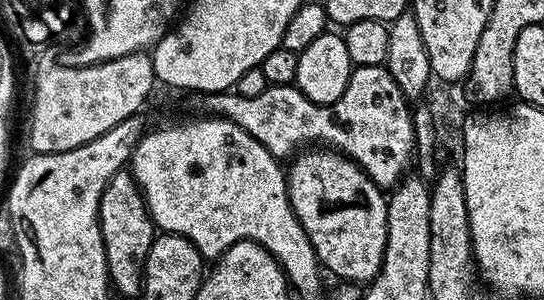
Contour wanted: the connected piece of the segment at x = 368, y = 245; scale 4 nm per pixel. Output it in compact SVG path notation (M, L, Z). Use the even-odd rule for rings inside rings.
M310 147L299 152L289 165L286 194L296 219L310 237L319 266L346 283L371 282L381 271L386 250L387 194L352 158L337 149Z

